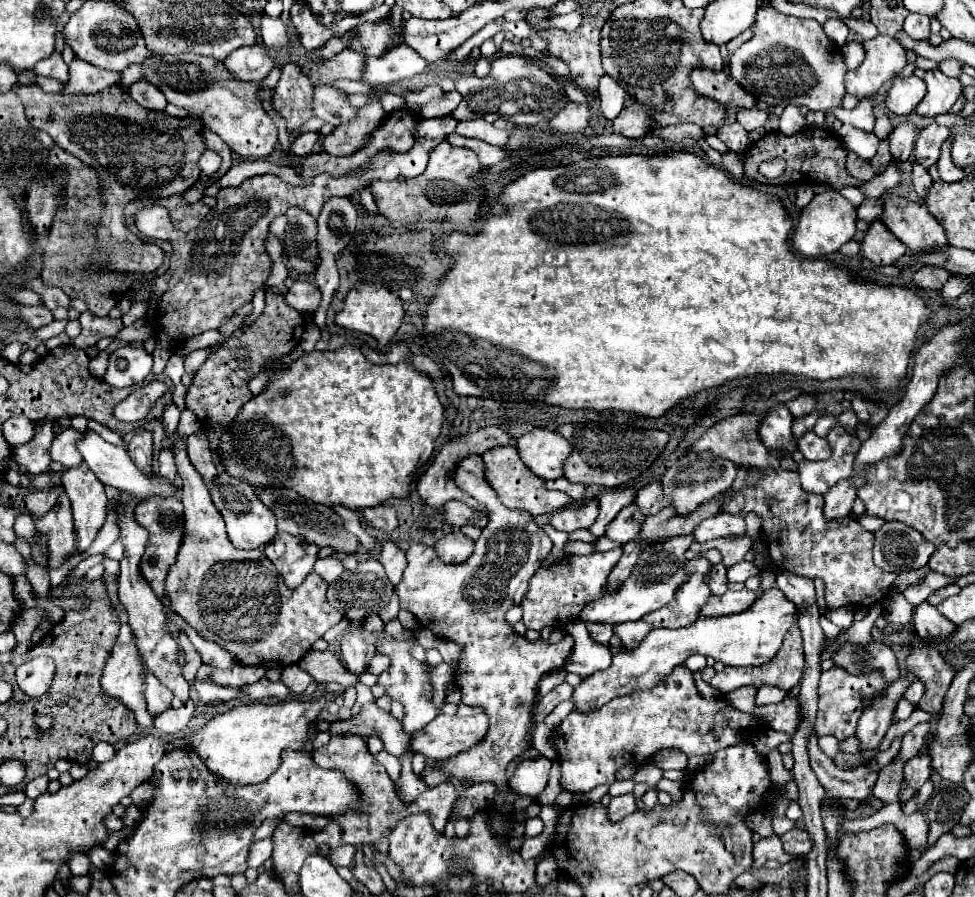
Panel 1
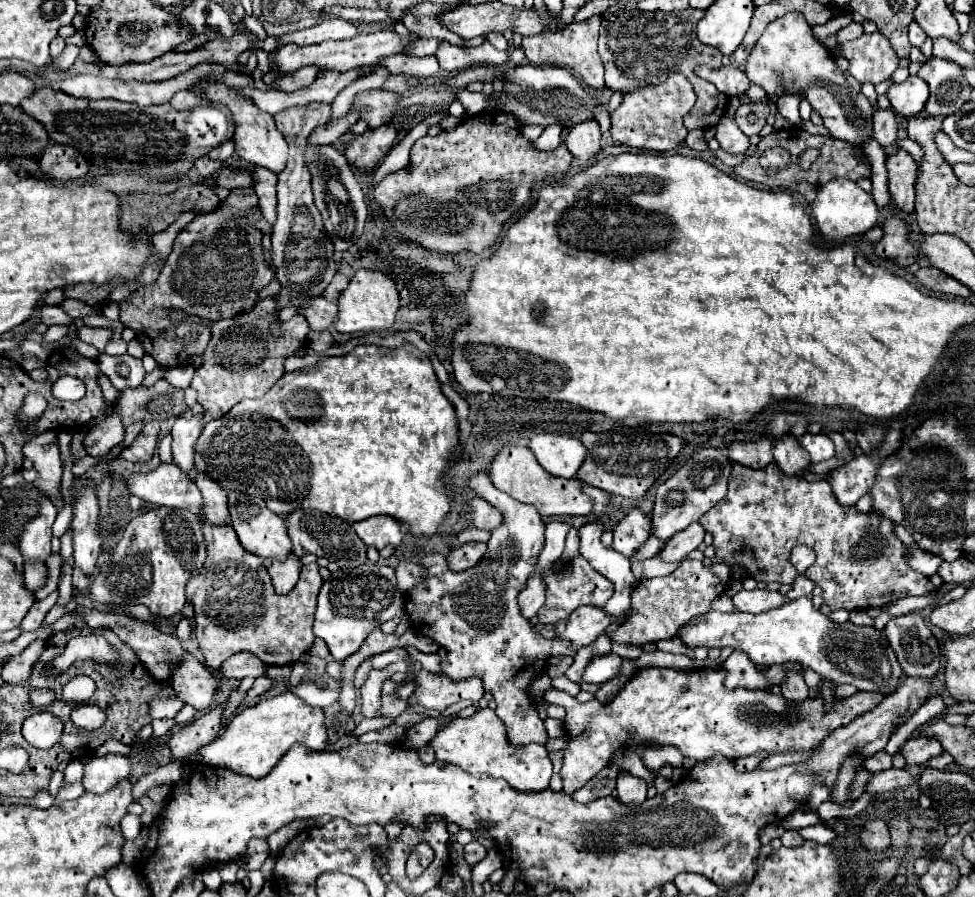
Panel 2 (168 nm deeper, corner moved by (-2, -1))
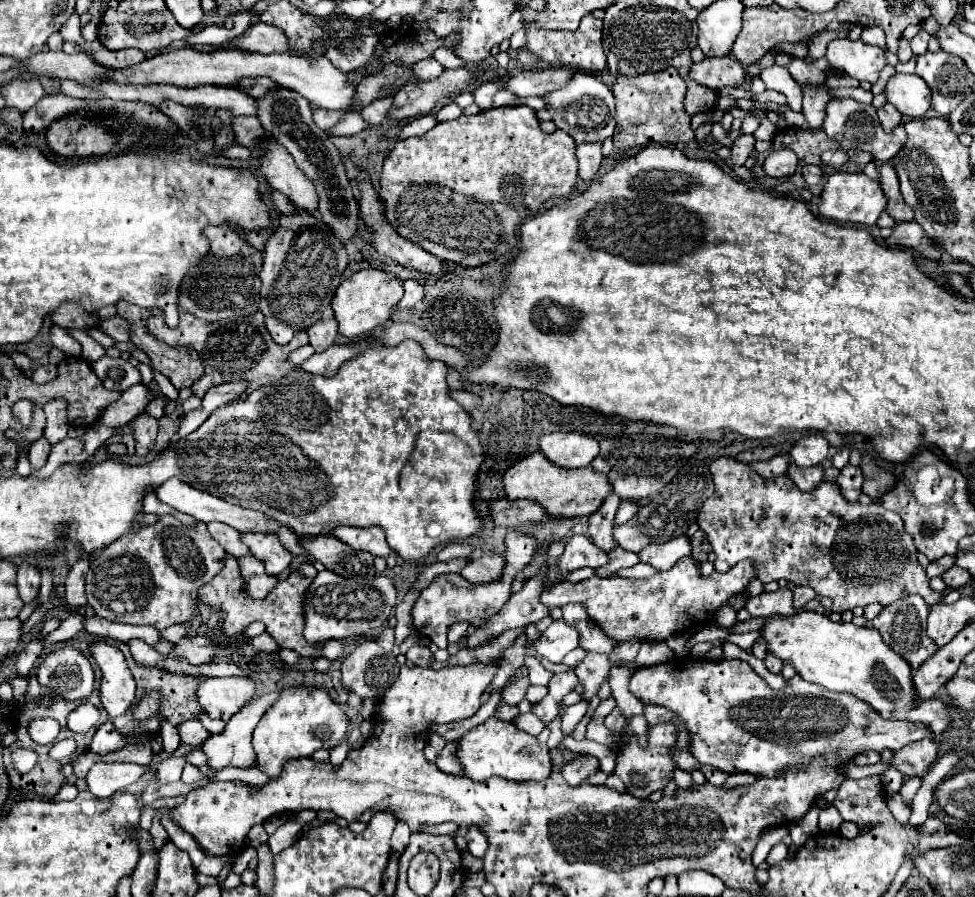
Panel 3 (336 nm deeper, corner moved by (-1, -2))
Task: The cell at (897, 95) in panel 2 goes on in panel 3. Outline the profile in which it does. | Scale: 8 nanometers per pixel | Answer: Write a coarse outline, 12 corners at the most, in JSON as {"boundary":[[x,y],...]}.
{"boundary":[[895,73],[887,101],[911,119],[925,117],[931,91],[919,75]]}

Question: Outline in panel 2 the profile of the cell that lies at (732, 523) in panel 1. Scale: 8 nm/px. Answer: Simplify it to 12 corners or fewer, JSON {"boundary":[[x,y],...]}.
{"boundary":[[702,524],[674,534],[662,550],[664,562],[678,562],[704,540]]}

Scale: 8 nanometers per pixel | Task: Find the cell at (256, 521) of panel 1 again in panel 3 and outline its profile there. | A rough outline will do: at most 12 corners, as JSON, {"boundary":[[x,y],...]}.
{"boundary":[[241,533],[249,551],[279,575],[291,563],[275,535]]}

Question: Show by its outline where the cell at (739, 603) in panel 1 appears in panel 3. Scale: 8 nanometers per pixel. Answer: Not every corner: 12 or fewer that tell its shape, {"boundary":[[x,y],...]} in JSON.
{"boundary":[[787,587],[763,591],[747,599],[753,617],[793,615],[793,595]]}

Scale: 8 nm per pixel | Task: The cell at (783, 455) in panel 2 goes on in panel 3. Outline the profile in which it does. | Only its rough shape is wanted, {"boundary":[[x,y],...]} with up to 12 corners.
{"boundary":[[791,465],[787,475],[801,491],[823,483],[821,467]]}

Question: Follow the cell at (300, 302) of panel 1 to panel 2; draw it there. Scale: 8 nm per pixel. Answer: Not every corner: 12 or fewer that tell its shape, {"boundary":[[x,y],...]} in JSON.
{"boundary":[[324,296],[308,300],[302,314],[312,330],[328,330],[338,308]]}

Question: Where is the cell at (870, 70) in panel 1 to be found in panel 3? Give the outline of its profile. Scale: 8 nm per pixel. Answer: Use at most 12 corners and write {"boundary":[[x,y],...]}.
{"boundary":[[833,39],[825,59],[835,71],[875,83],[887,65],[877,45]]}

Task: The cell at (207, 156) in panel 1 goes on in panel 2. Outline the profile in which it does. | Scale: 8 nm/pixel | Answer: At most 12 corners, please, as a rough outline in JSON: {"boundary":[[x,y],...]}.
{"boundary":[[234,142],[210,150],[212,160],[228,160],[234,152]]}

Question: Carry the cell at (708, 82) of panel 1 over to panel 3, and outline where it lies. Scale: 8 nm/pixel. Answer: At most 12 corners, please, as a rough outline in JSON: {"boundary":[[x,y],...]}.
{"boundary":[[731,55],[693,63],[689,77],[709,89],[745,83]]}

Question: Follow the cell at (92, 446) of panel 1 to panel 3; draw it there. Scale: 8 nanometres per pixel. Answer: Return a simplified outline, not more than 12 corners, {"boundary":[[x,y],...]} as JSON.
{"boundary":[[179,479],[155,493],[203,523],[273,533],[293,557],[325,569],[289,527],[259,511],[199,491]]}

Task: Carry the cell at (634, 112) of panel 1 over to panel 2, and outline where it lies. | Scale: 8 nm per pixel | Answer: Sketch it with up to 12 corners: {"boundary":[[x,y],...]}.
{"boundary":[[682,74],[624,94],[612,138],[674,150],[696,94]]}

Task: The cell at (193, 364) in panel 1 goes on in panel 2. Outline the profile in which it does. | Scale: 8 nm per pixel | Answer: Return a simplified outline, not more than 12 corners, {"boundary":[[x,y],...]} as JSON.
{"boundary":[[190,364],[168,368],[164,372],[172,386],[190,386],[194,368]]}

